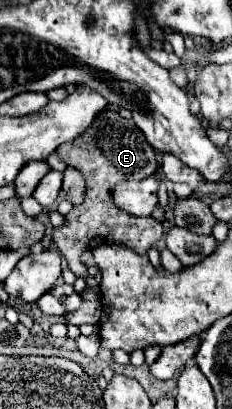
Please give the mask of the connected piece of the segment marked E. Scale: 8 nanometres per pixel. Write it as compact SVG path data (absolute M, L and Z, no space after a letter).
M107 110L105 114L97 116L97 122L93 122L93 130L85 130L81 138L67 142L57 152L67 162L67 166L81 170L87 180L87 194L83 204L73 206L73 210L65 216L65 226L55 228L53 242L67 260L71 272L85 278L87 286L93 288L97 286L97 280L89 276L87 266L79 262L79 256L85 250L93 250L101 244L125 244L137 254L145 254L147 248L155 246L155 242L163 236L163 226L159 222L121 214L121 210L117 210L117 206L113 206L113 200L109 198L109 188L117 182L143 180L157 170L155 150L149 146L133 120L121 118L121 114L115 110Z

